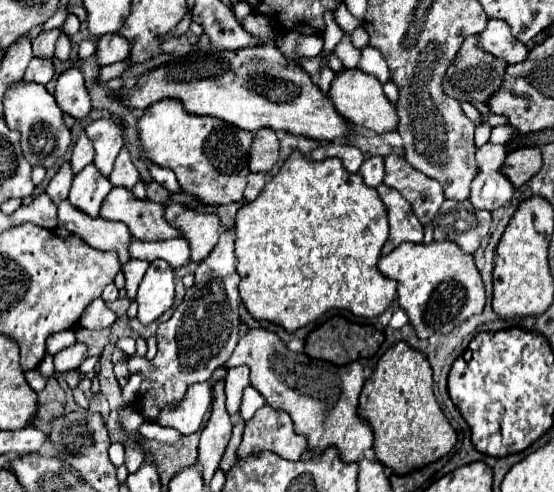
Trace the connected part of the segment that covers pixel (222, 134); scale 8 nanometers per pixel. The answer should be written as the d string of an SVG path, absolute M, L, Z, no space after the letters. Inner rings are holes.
M177 99L157 101L137 121L141 157L169 167L183 191L197 195L203 203L225 205L243 199L249 175L249 145L253 133L227 125L215 117L199 117L185 111Z

